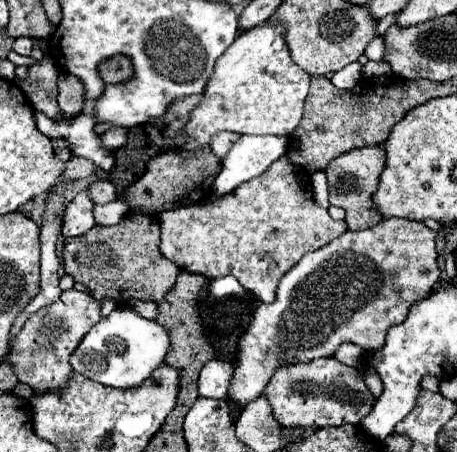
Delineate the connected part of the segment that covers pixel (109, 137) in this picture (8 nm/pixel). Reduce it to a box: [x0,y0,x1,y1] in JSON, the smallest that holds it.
[102,127,128,149]

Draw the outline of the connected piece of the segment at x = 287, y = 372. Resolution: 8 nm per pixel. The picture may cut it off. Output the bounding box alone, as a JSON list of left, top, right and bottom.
[264,357,376,429]

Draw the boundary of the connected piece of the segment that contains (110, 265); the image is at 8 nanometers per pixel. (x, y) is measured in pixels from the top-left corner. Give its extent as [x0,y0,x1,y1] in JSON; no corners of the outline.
[64,213,180,305]

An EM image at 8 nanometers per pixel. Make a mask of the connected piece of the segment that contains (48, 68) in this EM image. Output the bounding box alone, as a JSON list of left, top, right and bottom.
[22,55,60,119]

